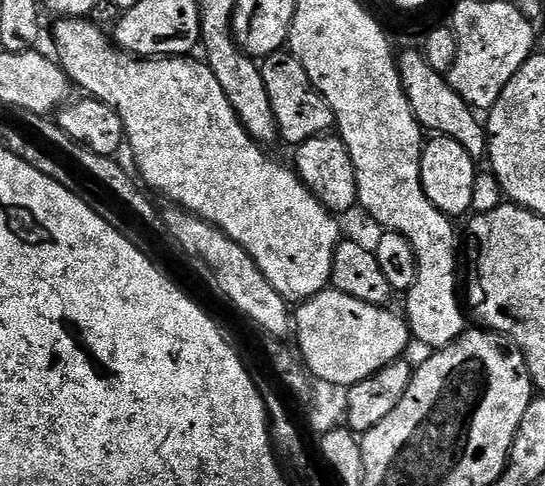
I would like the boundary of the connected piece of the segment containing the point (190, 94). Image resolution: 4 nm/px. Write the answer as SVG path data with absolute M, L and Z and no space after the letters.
M67 16L58 18L53 21L54 24L54 48L58 51L56 55L57 63L62 65L66 71L66 77L70 79L71 85L75 89L83 88L87 97L104 102L108 106L112 106L112 110L116 110L116 114L122 123L125 143L130 144L130 152L134 155L134 164L138 167L137 175L140 177L141 183L147 189L155 188L162 196L170 199L171 205L177 206L190 212L194 216L199 216L201 220L207 220L209 224L215 224L224 234L228 234L228 238L232 238L232 242L236 242L240 246L244 246L244 250L248 250L248 254L256 262L256 266L260 266L260 270L264 274L264 278L268 278L268 282L272 282L272 286L281 296L288 302L301 302L310 300L318 292L327 291L330 284L330 275L332 274L332 258L334 251L340 239L338 233L339 217L328 211L322 203L312 194L312 190L308 190L308 186L298 179L298 173L293 167L281 164L278 160L273 160L270 156L265 156L263 145L257 140L253 140L246 131L244 126L236 118L236 114L232 110L232 106L228 102L228 98L224 94L224 89L220 87L220 82L216 82L216 74L212 74L210 65L201 59L183 58L180 56L171 56L169 58L143 58L141 56L133 56L131 52L126 52L123 48L113 43L109 35L106 36L99 25L94 24L89 18L80 16Z

